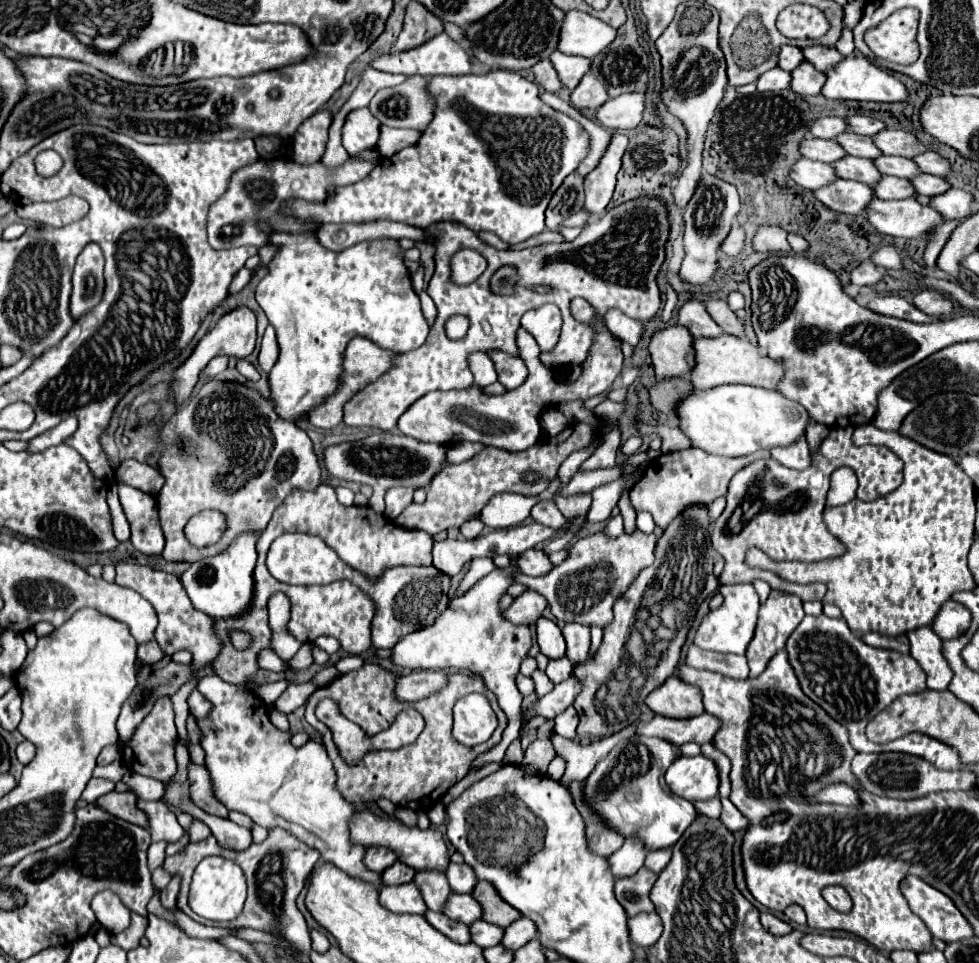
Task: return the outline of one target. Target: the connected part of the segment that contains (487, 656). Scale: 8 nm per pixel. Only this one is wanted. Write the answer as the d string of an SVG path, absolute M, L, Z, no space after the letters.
M512 556L508 568L496 568L494 572L478 580L464 596L454 598L448 604L448 610L440 614L440 618L436 618L432 626L420 628L410 636L404 636L394 646L394 652L392 652L392 662L404 670L454 668L454 670L470 670L472 674L480 674L486 688L496 694L500 708L508 716L508 728L504 732L502 742L496 748L492 748L488 754L478 756L478 760L472 764L472 770L486 762L500 762L510 742L514 742L522 730L522 720L520 720L522 694L518 692L514 678L520 670L522 660L528 656L532 648L532 634L528 626L512 624L510 620L504 620L498 608L500 598L514 584L516 572L518 572L516 556Z

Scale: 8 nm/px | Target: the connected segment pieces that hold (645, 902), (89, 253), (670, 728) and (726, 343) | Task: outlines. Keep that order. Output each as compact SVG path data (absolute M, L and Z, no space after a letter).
M640 868L636 876L624 876L616 880L614 886L614 896L626 910L626 914L632 918L640 912L654 912L654 904L650 902L648 894L650 888L654 886L658 874L648 872L648 868Z
M86 246L72 274L72 318L90 312L104 296L104 256L98 246Z
M708 712L694 716L694 718L666 718L666 716L654 716L646 726L638 728L638 734L646 736L660 736L676 746L682 746L686 742L712 742L716 732L720 730L720 718L712 716Z
M722 334L720 338L698 338L694 340L696 348L696 368L692 370L692 384L696 390L708 390L722 384L750 384L760 388L776 388L784 378L782 360L772 360L762 356L758 346L751 344L748 338L738 338Z

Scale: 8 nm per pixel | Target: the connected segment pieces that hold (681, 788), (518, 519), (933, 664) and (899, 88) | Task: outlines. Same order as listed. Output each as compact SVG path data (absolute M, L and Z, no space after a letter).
M680 756L666 772L666 784L676 796L690 802L718 796L718 770L706 756Z
M498 494L490 500L488 506L484 506L484 510L480 512L480 520L492 528L518 526L530 516L534 504L536 496L526 498L520 494Z
M930 627L916 628L908 632L908 640L910 640L910 654L928 674L928 688L946 690L948 668L942 654L942 640L930 630Z
M848 56L846 60L842 60L836 68L832 68L830 72L826 72L828 80L822 88L822 94L830 100L860 100L860 102L904 102L908 98L908 90L906 86L890 76L888 72L884 72L882 68L878 68L876 64L872 64L868 58L864 56Z

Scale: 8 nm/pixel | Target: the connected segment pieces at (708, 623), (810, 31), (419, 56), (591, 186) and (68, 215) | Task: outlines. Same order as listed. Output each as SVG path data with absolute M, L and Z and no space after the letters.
M734 584L734 586L720 586L724 602L718 610L710 610L708 616L704 616L696 636L694 644L704 650L714 650L722 654L746 654L746 648L754 636L756 620L758 620L758 594L752 584Z
M792 4L784 8L776 22L778 30L788 38L820 38L828 32L830 22L824 12L808 4Z
M438 34L436 38L428 40L426 44L418 46L418 48L412 48L408 52L400 52L400 54L386 54L386 56L380 56L376 62L372 62L372 66L376 70L382 70L382 72L390 72L390 74L406 74L406 76L412 76L412 74L420 74L420 76L438 76L438 74L454 74L454 76L462 76L462 74L470 74L470 68L472 68L472 62L470 62L470 56L464 52L464 48L454 42L448 34Z
M616 132L598 168L586 176L584 190L586 190L586 200L588 200L588 212L604 212L604 208L608 206L610 196L616 186L616 174L622 168L622 156L626 148L628 148L628 138Z
M68 196L68 198L62 198L58 202L38 202L38 204L18 206L16 212L24 220L62 228L70 222L80 220L88 212L88 202L80 196Z

